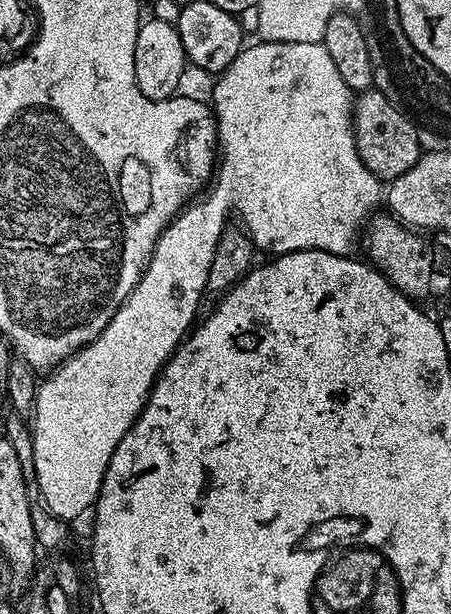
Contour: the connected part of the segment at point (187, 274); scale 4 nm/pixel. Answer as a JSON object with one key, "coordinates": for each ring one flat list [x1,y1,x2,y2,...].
{"coordinates":[[256,41,253,47,252,44,245,46,240,55,234,57,232,64,226,70,219,72,217,79,220,80,217,81,216,88,212,91,210,106,216,117,216,142,219,155,210,186,199,196,198,201,189,202,160,235,160,240,156,243,148,268,144,270,138,285,126,297,126,301,118,309,118,313,114,313,110,325,106,325,106,329,102,329,102,333,98,333,98,337,94,337,94,341,90,341,85,347,78,349,65,363,60,364,51,374,39,380,36,389,36,403,32,407,30,416,34,466,37,469,42,503,52,515,56,515,59,519,71,521,71,519,78,518,87,507,89,510,95,504,97,497,100,496,104,474,110,465,110,457,114,457,114,449,118,449,118,441,122,441,122,437,126,437,126,433,131,431,135,425,137,417,148,401,148,394,152,392,152,384,155,383,157,375,164,368,168,358,184,342,194,320,197,318,196,310,200,307,200,298,206,295,207,275,210,273,215,249,218,248,219,239,230,223,228,211,232,211,236,207,237,213,244,218,243,230,252,239,252,245,261,252,262,250,272,251,268,253,273,256,285,255,291,251,329,251,335,255,348,255,355,243,357,246,358,236,365,230,370,216,377,210,375,207,382,203,381,180,377,179,374,173,370,173,370,169,366,169,366,165,362,165,362,157,358,157,356,138,352,132,354,93,346,85,346,81,342,81,330,53,326,53,323,42,288,44]]}

